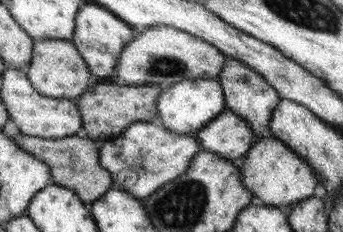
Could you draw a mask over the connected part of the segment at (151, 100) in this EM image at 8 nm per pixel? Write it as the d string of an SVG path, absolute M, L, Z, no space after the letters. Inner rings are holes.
M96 81L94 88L76 100L80 107L84 128L78 135L87 136L101 143L115 139L125 130L138 122L151 122L157 118L157 102L162 88L156 85L118 86Z

